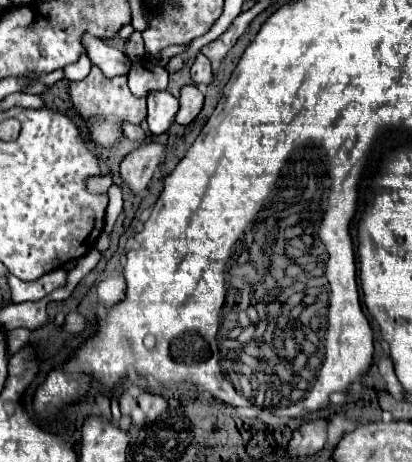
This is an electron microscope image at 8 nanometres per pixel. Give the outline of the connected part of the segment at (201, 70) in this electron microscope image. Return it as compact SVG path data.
M202 53L196 55L194 65L192 65L192 69L190 69L190 75L192 75L194 83L204 83L204 85L208 85L208 83L212 81L214 75L212 75L212 69L210 69L210 61L208 61Z

